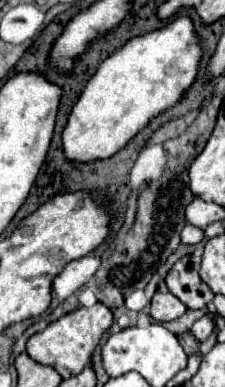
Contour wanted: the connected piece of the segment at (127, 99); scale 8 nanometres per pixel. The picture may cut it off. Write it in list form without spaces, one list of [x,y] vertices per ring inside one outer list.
[[[177,16],[175,20],[167,20],[157,30],[127,40],[121,48],[117,48],[97,66],[95,74],[87,80],[79,100],[75,102],[61,136],[65,158],[73,162],[93,162],[93,160],[107,160],[115,156],[153,118],[157,118],[159,114],[163,114],[165,110],[173,108],[177,102],[183,100],[185,92],[197,80],[201,54],[203,54],[203,44],[189,16]]]

